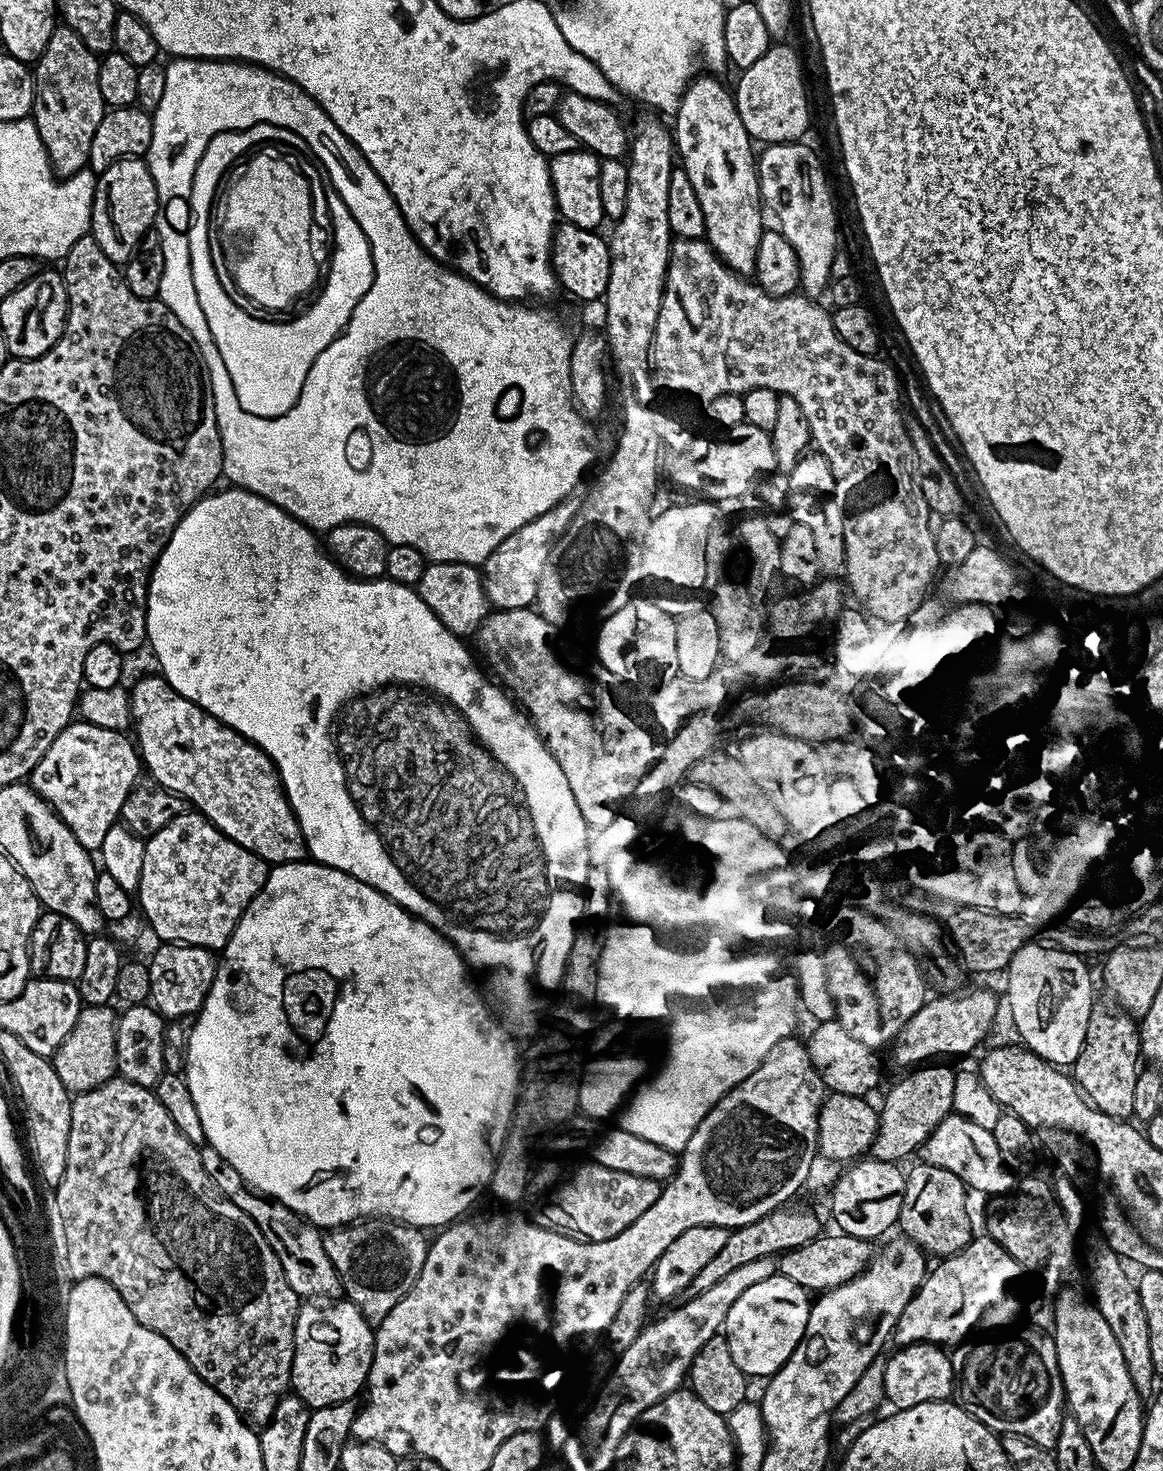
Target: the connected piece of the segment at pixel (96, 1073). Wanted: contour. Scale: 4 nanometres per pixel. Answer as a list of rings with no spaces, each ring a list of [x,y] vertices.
[[[90,1004],[81,1007],[78,1014],[78,1022],[74,1022],[74,1030],[66,1034],[62,1046],[58,1046],[56,1055],[51,1057],[54,1070],[58,1078],[62,1078],[62,1086],[66,1086],[69,1092],[79,1094],[89,1092],[91,1088],[99,1088],[106,1081],[117,1075],[116,1071],[116,1017],[115,1011],[111,1012],[108,1004]]]

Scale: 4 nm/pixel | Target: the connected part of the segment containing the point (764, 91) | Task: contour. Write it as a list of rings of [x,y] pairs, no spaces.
[[[784,42],[768,47],[766,54],[754,66],[739,73],[740,81],[734,84],[734,99],[738,118],[746,126],[749,136],[761,145],[790,144],[801,139],[808,128],[808,92],[804,89],[805,69],[801,57]]]

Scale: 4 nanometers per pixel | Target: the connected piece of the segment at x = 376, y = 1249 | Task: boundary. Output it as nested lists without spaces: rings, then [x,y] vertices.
[[[361,1220],[354,1224],[345,1224],[342,1228],[333,1228],[323,1233],[326,1255],[334,1264],[334,1270],[340,1279],[343,1295],[351,1300],[354,1306],[366,1317],[369,1324],[375,1326],[402,1302],[402,1298],[414,1286],[418,1274],[422,1270],[422,1262],[426,1262],[429,1241],[424,1240],[425,1233],[419,1228],[411,1228],[408,1224],[397,1224],[395,1220]]]

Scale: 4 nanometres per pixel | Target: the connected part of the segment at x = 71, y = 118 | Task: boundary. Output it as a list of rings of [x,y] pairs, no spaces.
[[[58,26],[46,42],[46,50],[34,62],[36,97],[32,103],[31,119],[38,126],[42,146],[46,146],[48,161],[57,177],[70,176],[88,168],[90,142],[94,142],[94,130],[102,122],[106,105],[102,90],[98,90],[97,53],[88,49],[66,26]]]

